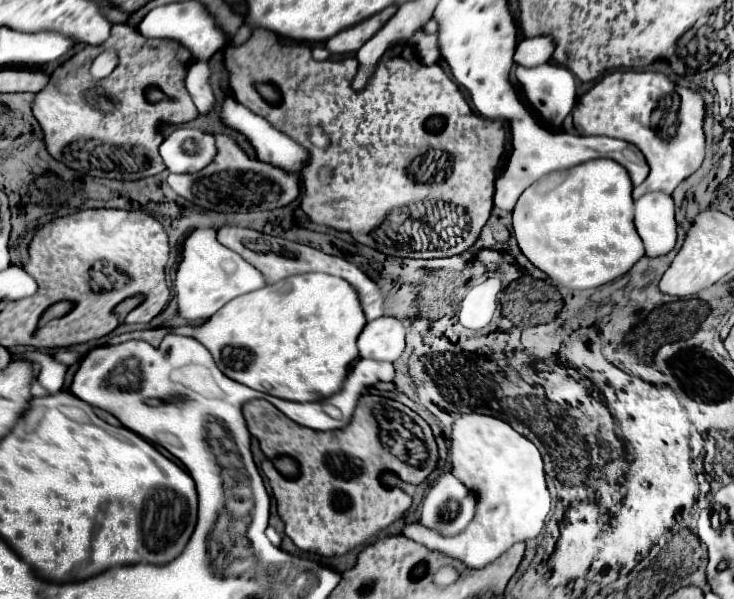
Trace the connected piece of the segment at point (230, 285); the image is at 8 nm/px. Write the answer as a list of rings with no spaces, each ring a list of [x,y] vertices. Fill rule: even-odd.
[[[196,228],[182,246],[182,260],[178,264],[172,290],[178,302],[178,316],[192,322],[192,320],[208,320],[216,314],[226,302],[232,298],[258,290],[266,286],[262,272],[242,260],[236,252],[228,250],[226,246],[216,242],[214,228]]]

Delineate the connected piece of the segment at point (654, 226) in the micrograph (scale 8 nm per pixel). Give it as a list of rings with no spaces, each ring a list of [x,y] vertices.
[[[652,192],[634,202],[634,224],[646,246],[646,256],[658,258],[676,246],[674,200],[668,194]]]

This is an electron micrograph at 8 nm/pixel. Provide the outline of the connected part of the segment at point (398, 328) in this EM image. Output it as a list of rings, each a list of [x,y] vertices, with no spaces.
[[[380,316],[368,322],[358,336],[360,358],[394,362],[404,352],[404,334],[406,328],[402,320],[392,316]]]

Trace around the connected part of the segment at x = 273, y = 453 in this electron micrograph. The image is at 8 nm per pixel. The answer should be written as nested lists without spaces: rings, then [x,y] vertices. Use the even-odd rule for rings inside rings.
[[[360,400],[348,426],[332,432],[306,428],[306,434],[298,434],[294,442],[290,442],[290,426],[298,424],[284,416],[278,418],[280,412],[270,402],[246,402],[242,412],[250,434],[258,438],[260,448],[266,454],[262,472],[268,476],[270,488],[274,492],[278,514],[284,522],[284,532],[300,550],[326,558],[342,556],[354,546],[364,544],[370,536],[376,536],[382,528],[398,520],[410,508],[412,496],[400,488],[384,484],[382,478],[384,474],[394,472],[408,484],[420,484],[422,470],[406,466],[406,462],[384,450],[378,436],[378,422],[366,402]],[[280,456],[292,458],[298,464],[298,472],[292,472],[292,476],[278,472],[274,460]]]

